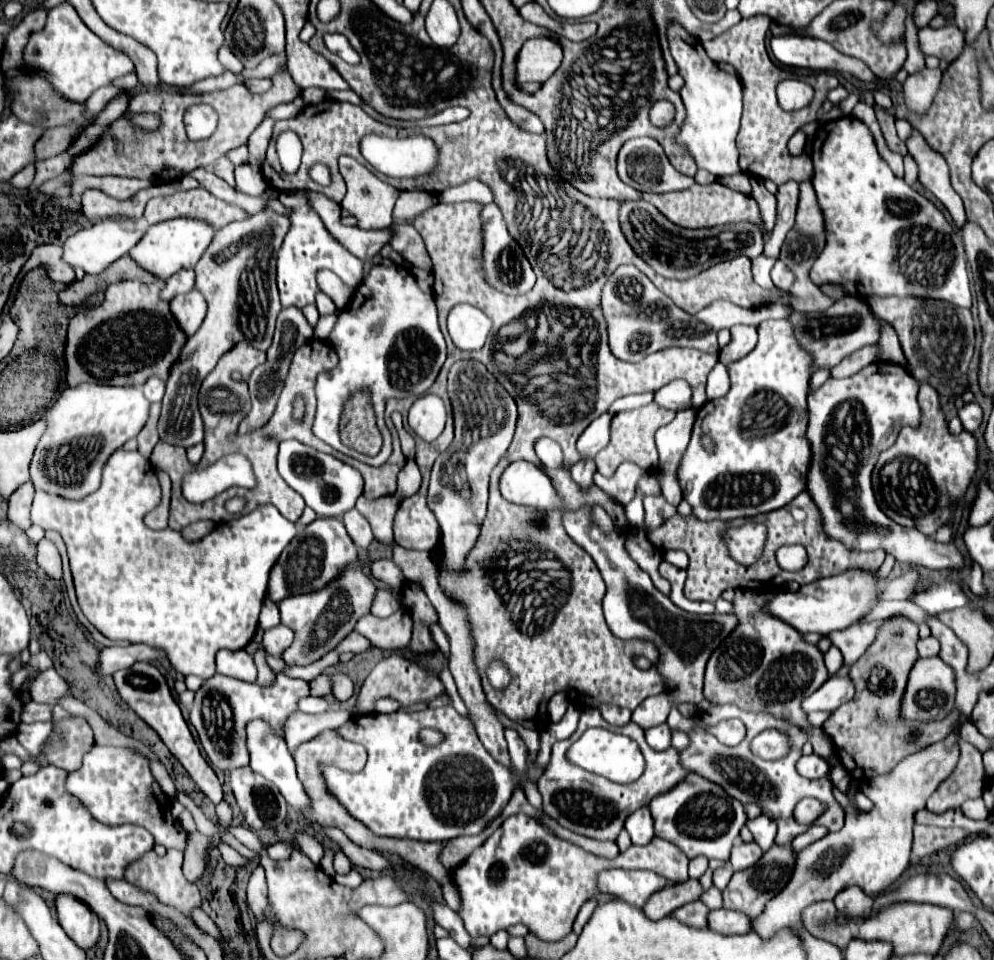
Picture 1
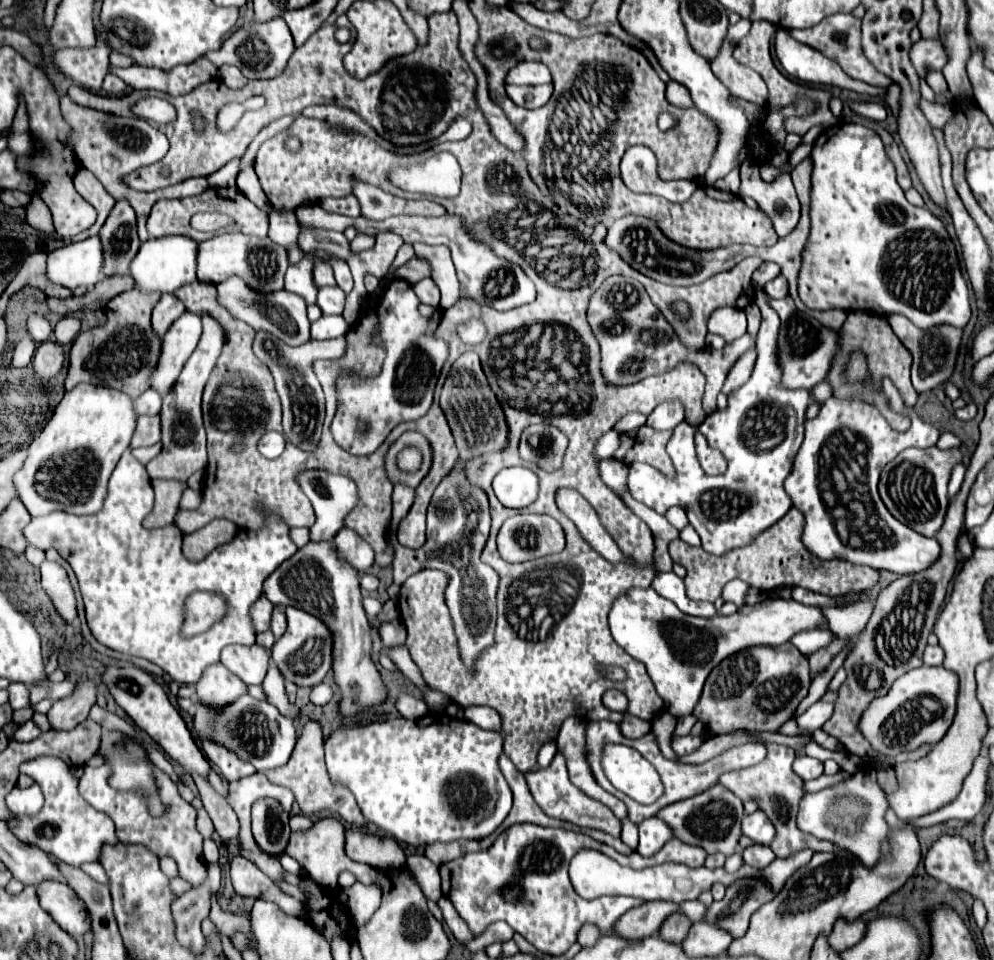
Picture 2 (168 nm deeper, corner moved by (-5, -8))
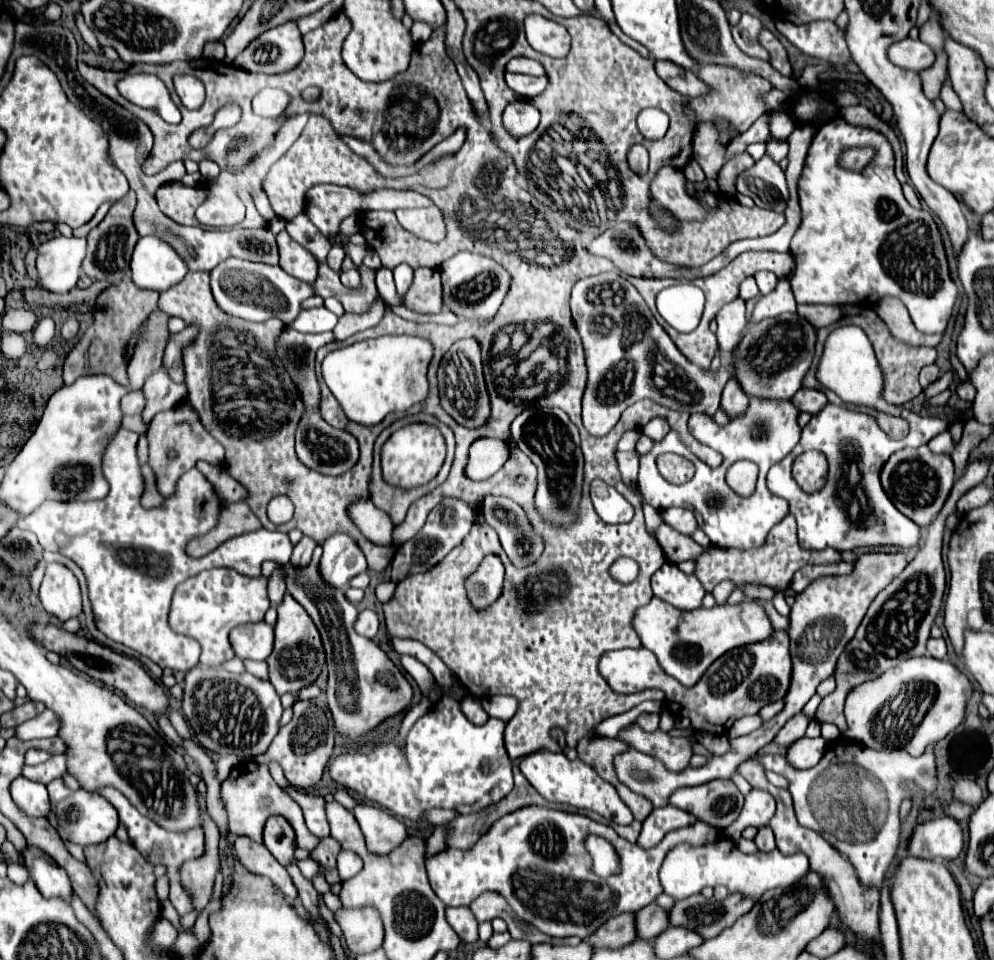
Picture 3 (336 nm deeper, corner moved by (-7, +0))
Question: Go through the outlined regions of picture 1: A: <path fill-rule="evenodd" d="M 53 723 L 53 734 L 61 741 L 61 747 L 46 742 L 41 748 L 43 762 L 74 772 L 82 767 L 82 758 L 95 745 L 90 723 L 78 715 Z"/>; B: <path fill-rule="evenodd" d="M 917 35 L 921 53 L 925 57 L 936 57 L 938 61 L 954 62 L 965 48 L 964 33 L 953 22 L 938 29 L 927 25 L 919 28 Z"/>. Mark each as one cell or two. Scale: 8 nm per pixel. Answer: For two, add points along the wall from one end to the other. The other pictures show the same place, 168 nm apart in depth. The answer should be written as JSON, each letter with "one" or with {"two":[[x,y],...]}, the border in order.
{"A":"one","B":"one"}

